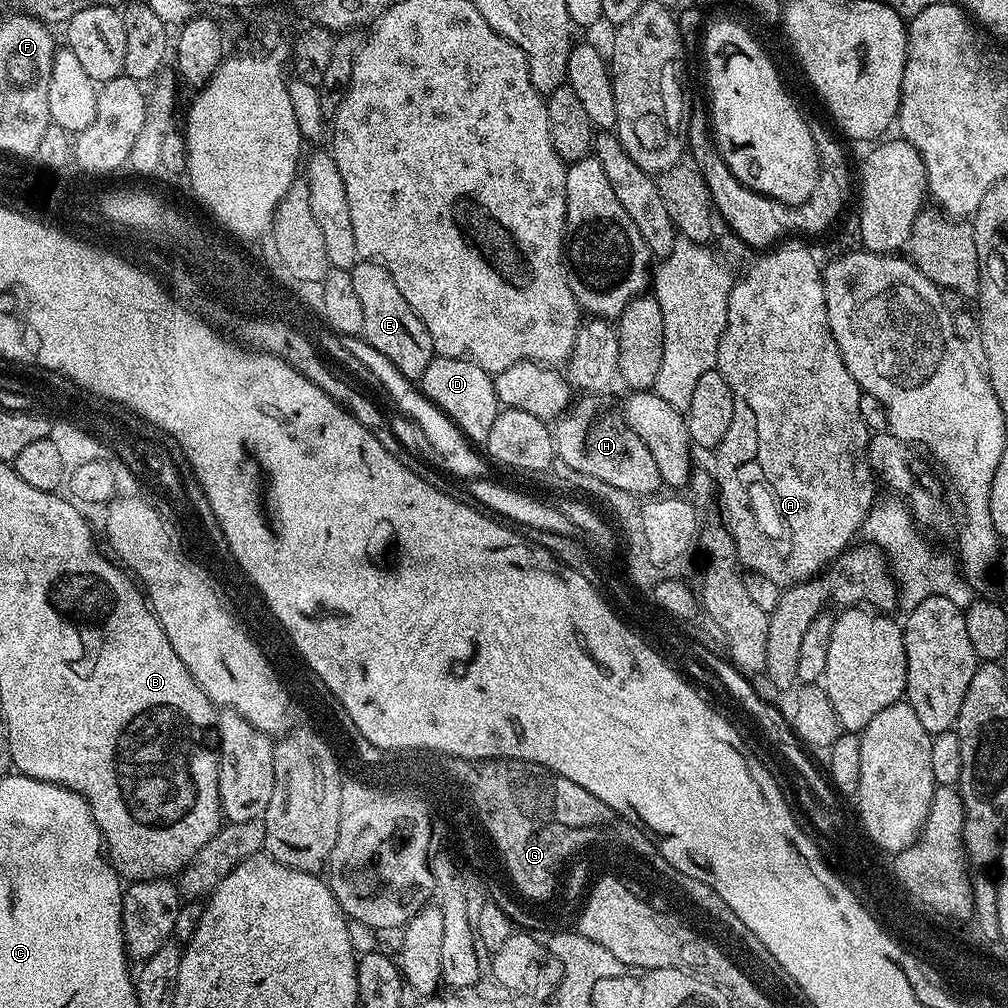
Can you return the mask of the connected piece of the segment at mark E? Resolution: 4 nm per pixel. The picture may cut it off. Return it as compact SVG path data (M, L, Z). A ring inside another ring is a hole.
M361 260L350 269L354 278L354 291L358 302L362 305L362 337L374 346L383 357L388 358L412 381L419 381L420 376L430 366L433 358L430 334L424 323L410 310L410 302L402 298L394 278L390 278L390 270L386 266L378 266L369 260Z

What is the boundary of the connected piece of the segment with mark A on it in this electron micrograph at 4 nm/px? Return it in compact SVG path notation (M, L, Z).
M784 242L771 250L765 251L761 260L756 260L748 268L744 277L737 279L729 296L728 327L721 336L717 350L715 371L726 378L730 390L734 394L734 418L730 422L730 430L726 430L726 438L719 459L719 475L714 485L720 491L720 508L724 511L722 523L736 540L736 553L741 565L749 572L757 572L770 582L781 586L803 584L820 575L829 567L841 552L853 543L852 535L859 533L868 517L868 511L877 499L877 477L867 460L867 446L870 433L866 422L862 422L860 409L861 391L858 382L846 370L846 362L842 362L842 354L834 342L834 334L828 325L826 314L826 294L824 293L824 277L821 265L816 265L812 252L804 244Z

